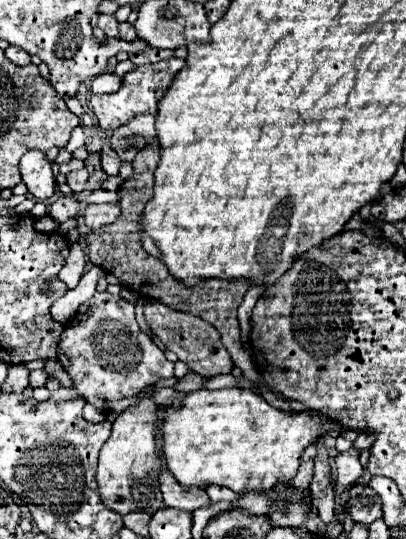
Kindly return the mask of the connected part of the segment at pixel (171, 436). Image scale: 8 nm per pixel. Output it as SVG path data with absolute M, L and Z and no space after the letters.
M239 387L222 388L218 390L208 390L202 388L202 390L196 390L196 392L190 392L182 404L176 408L176 412L168 410L166 418L164 418L164 426L162 426L162 436L164 436L164 456L166 456L166 464L170 468L170 472L174 474L174 478L182 484L182 486L208 486L208 484L218 484L218 486L228 486L230 490L234 492L244 492L244 490L268 490L272 488L276 482L280 482L282 478L286 480L292 480L298 472L298 466L300 466L300 456L302 452L310 446L310 444L316 444L316 440L320 438L322 432L332 432L332 430L340 430L340 426L332 420L328 420L326 416L322 414L308 414L308 412L284 412L284 410L278 410L274 406L270 406L262 396L250 392L250 389L243 389Z

